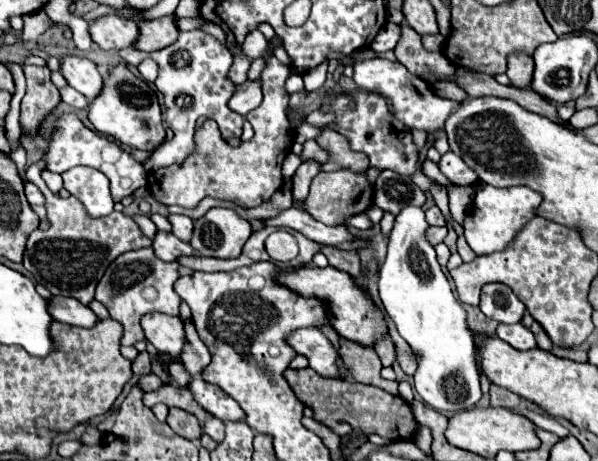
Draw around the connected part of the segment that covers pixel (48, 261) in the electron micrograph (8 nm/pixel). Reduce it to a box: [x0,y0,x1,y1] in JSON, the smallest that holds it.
[22,164,148,304]

